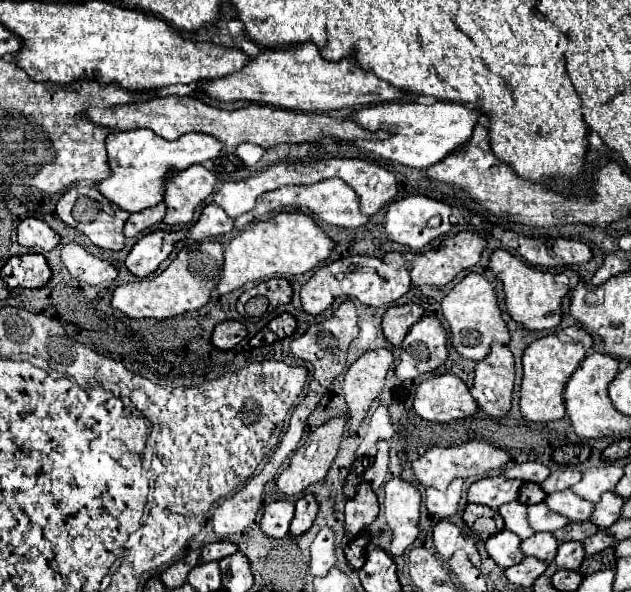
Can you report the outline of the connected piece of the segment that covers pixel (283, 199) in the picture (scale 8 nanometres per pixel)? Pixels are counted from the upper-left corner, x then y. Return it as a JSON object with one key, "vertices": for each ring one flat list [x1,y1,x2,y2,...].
{"vertices":[[328,178,324,182,316,182,316,184,306,184,306,186,284,186,278,188,274,192,266,192,256,200,256,206,250,212,244,212,236,218,234,228,236,230,244,230,248,224,252,224,254,220,260,220,262,216,266,216,268,212,282,212,282,210,308,210,314,216,318,216,322,222,332,224,332,226,340,226,340,228,358,228,362,224,366,224,366,216,358,210,358,196,356,192,342,180,338,178]]}

